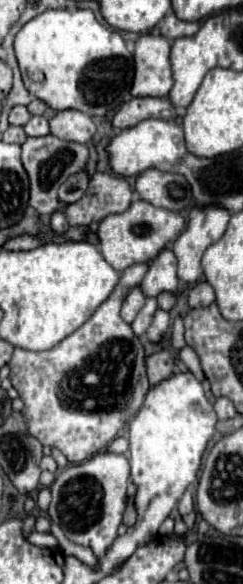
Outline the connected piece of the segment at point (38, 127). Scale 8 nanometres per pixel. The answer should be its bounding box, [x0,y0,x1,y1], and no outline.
[24,116,50,136]

